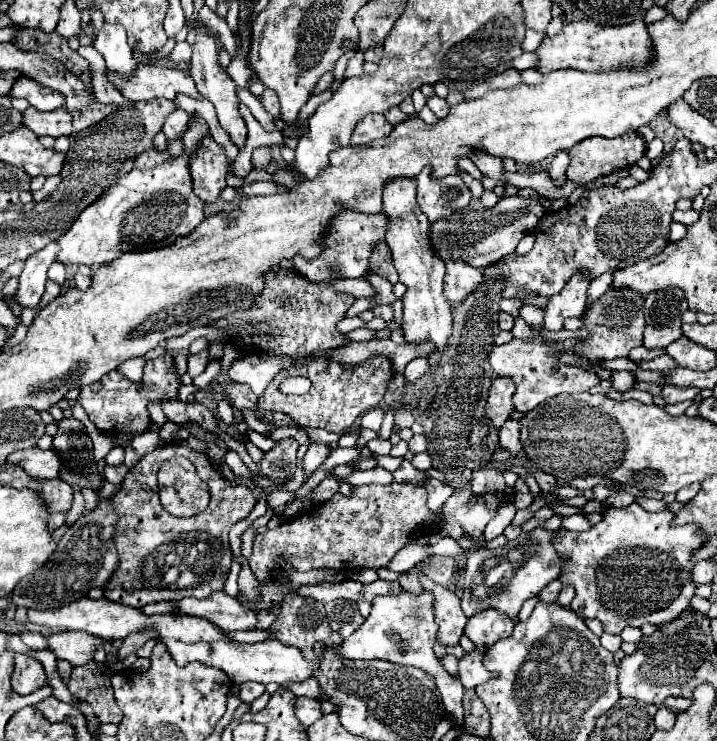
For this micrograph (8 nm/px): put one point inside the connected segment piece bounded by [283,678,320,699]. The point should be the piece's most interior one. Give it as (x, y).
(308, 689)

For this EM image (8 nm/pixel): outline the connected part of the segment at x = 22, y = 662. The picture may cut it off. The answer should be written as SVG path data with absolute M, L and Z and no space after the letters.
M15 656L15 668L11 674L11 688L17 694L31 694L37 688L45 686L45 670L41 666L41 662L37 662L35 658L29 656Z

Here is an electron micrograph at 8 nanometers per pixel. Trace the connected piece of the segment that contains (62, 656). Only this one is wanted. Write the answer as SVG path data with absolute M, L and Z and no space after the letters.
M75 630L55 632L55 634L51 634L47 638L49 650L59 660L67 660L73 666L81 666L85 662L91 662L95 646L103 646L105 642L109 642L109 640L107 638L89 636L85 632L75 632Z

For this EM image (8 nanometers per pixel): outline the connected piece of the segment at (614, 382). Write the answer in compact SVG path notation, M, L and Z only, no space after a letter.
M627 370L611 372L611 378L609 380L611 380L611 386L617 392L627 392L627 390L631 390L637 384L637 376L633 372L627 372Z

